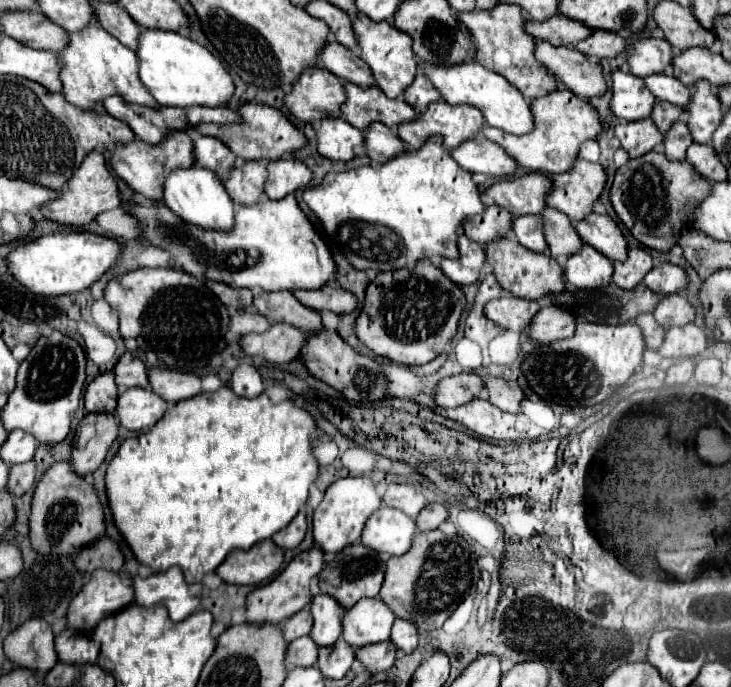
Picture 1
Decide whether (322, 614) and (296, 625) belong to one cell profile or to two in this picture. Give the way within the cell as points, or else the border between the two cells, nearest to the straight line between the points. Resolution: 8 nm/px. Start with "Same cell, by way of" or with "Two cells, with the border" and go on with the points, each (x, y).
Two cells, with the border (308, 609), (311, 611), (314, 620), (313, 629), (311, 630), (310, 635)

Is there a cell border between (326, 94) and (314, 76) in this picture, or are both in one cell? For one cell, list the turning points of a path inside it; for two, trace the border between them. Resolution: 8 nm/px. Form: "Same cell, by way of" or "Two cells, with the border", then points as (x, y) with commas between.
Same cell, by way of (319, 86)

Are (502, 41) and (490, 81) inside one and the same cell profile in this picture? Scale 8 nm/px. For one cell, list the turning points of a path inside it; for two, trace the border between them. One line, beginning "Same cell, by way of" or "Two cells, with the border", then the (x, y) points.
Two cells, with the border (474, 61), (504, 76), (515, 88), (519, 89), (525, 100), (530, 101)

